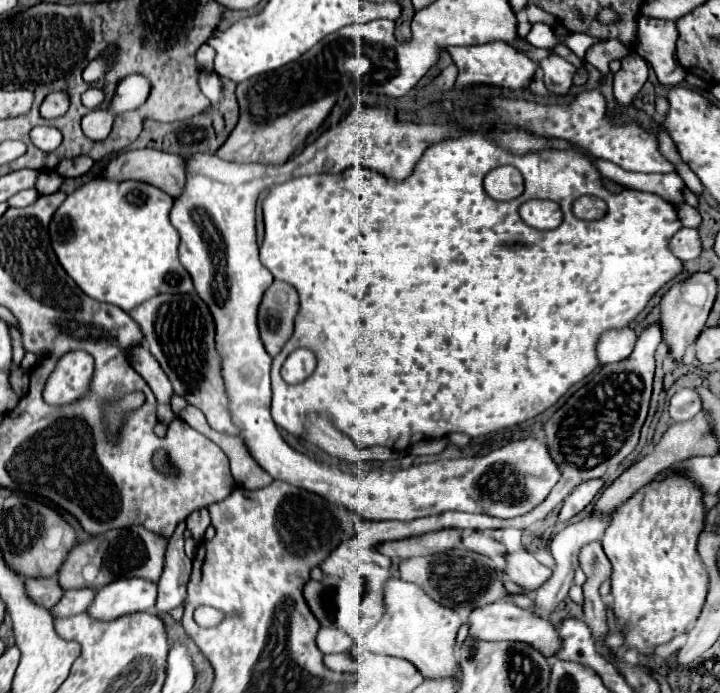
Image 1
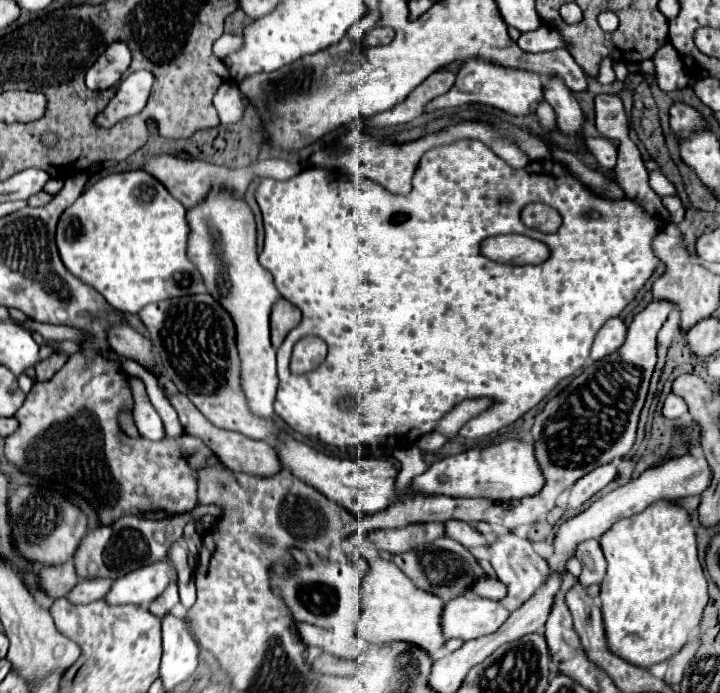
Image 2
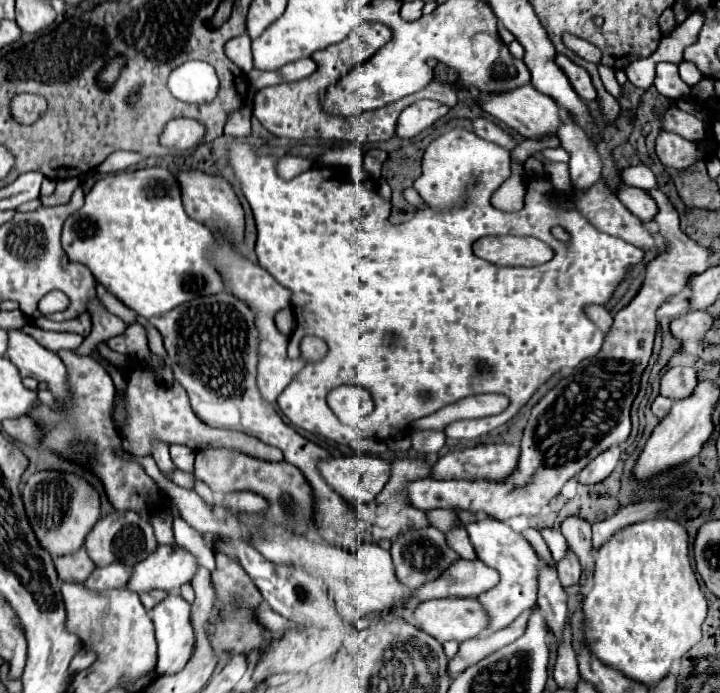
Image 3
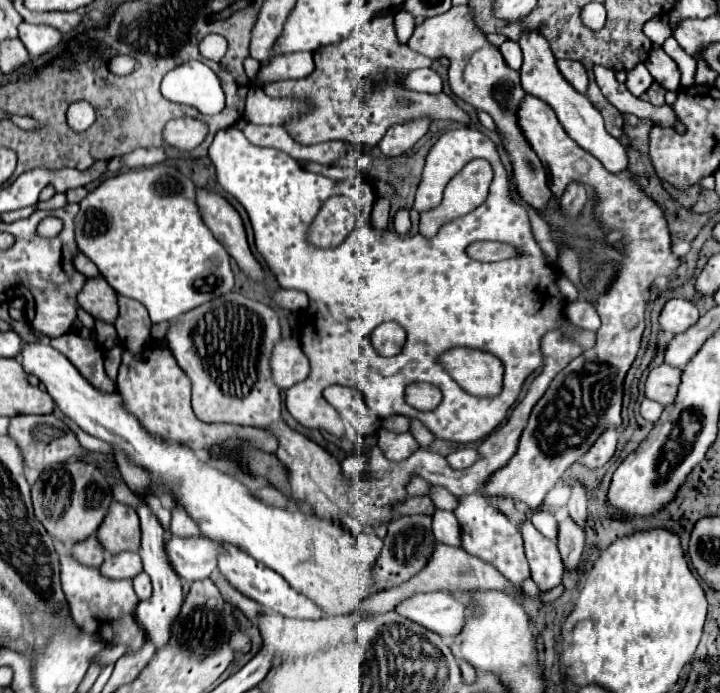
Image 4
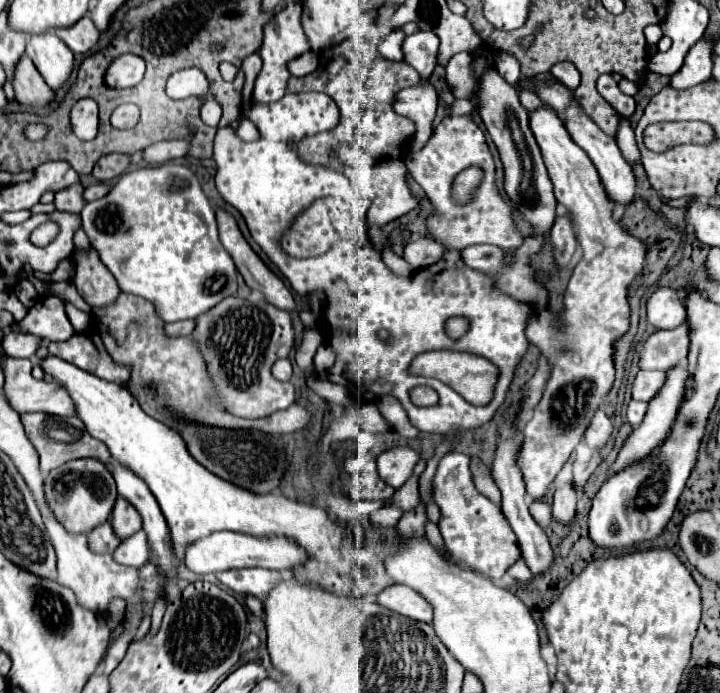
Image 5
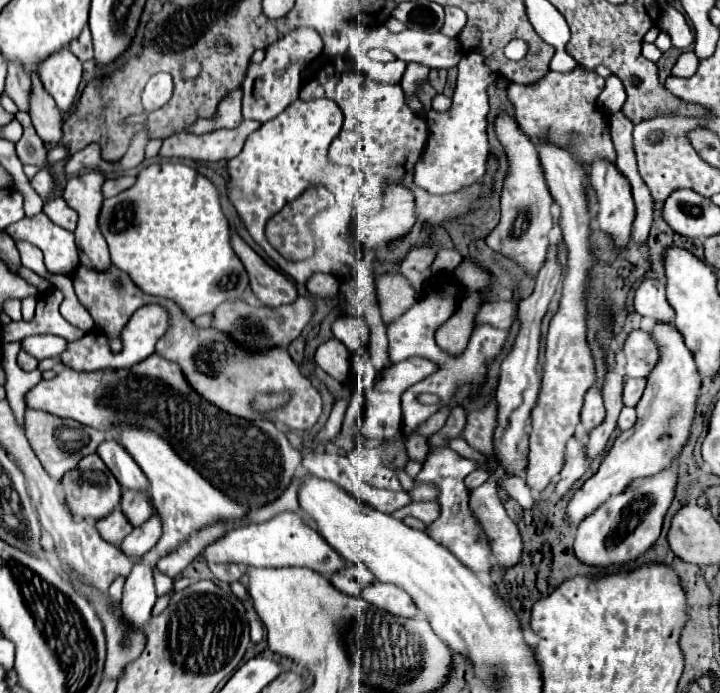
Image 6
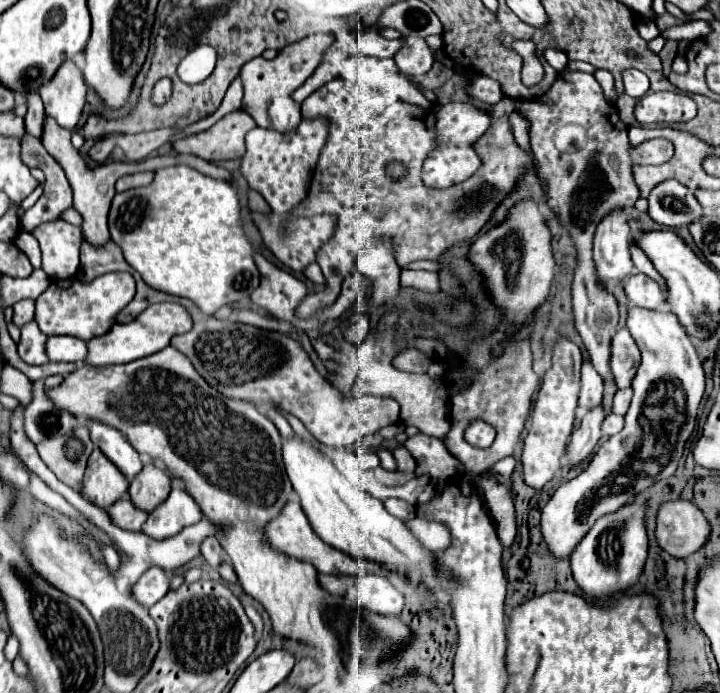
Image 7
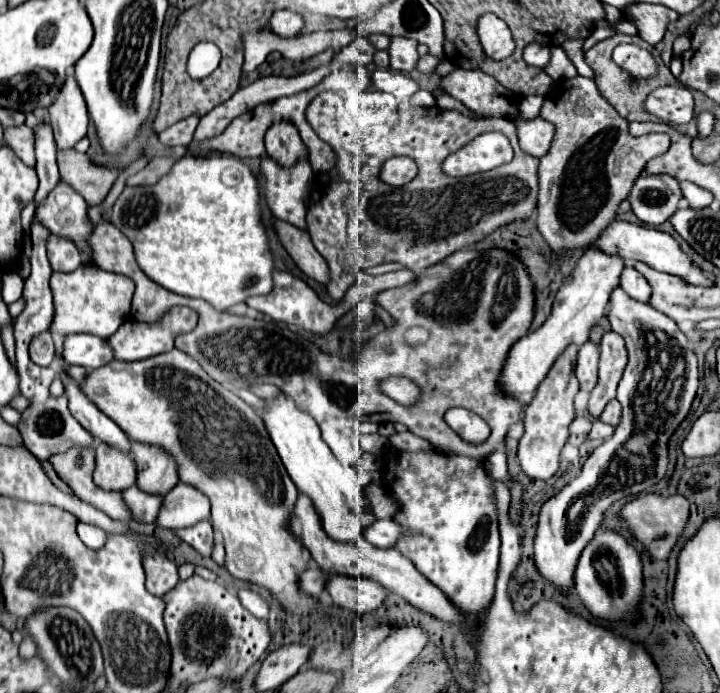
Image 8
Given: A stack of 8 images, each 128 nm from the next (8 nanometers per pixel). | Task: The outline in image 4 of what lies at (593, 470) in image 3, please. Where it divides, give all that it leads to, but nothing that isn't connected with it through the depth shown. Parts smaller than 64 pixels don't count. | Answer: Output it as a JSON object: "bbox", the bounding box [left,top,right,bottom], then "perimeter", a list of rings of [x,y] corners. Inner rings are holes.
{"bbox":[580,428,618,468],"perimeter":[[[610,428],[608,432],[604,432],[604,436],[600,436],[600,440],[586,452],[586,456],[580,460],[582,466],[586,468],[600,468],[604,466],[616,452],[616,444],[618,444],[618,432],[614,428]]]}

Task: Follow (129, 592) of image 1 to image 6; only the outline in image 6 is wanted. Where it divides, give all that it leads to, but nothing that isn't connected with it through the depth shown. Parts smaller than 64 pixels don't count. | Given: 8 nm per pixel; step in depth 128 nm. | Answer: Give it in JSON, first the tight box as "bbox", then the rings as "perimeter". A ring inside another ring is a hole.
{"bbox":[202,512,342,574],"perimeter":[[[282,512],[268,522],[246,524],[226,532],[222,538],[214,540],[202,550],[202,558],[208,564],[238,564],[238,566],[256,566],[256,568],[282,568],[282,566],[304,566],[320,574],[334,574],[340,570],[342,560],[324,542],[324,538],[306,526],[296,512]]]}

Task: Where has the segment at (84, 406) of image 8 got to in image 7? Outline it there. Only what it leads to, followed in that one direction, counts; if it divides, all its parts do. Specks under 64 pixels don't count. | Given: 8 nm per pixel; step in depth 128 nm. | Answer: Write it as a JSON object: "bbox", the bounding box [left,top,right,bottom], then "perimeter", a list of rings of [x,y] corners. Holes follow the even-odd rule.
{"bbox":[80,418,142,480],"perimeter":[[[80,418],[80,424],[90,428],[90,438],[92,442],[104,452],[104,456],[132,480],[140,470],[142,470],[142,460],[140,454],[130,446],[130,442],[114,428],[94,422],[94,420],[84,420]]]}

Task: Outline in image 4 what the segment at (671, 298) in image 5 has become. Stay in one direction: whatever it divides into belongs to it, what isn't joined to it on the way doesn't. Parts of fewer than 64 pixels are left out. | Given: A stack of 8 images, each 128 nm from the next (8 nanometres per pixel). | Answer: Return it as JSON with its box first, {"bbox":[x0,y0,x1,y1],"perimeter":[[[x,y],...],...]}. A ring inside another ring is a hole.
{"bbox":[660,300,700,334],"perimeter":[[[668,300],[666,306],[660,312],[660,326],[662,330],[668,330],[672,334],[680,334],[694,326],[700,318],[700,312],[694,302],[688,300]]]}

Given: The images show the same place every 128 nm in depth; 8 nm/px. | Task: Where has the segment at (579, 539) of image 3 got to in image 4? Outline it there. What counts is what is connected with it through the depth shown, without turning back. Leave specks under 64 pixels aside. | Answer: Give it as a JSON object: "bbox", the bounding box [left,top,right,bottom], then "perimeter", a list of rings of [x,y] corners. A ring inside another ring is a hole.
{"bbox":[568,484,588,528],"perimeter":[[[574,484],[572,486],[572,496],[570,496],[570,502],[568,502],[568,514],[580,528],[586,526],[586,518],[588,518],[586,502],[588,502],[586,500],[586,490],[580,484]]]}

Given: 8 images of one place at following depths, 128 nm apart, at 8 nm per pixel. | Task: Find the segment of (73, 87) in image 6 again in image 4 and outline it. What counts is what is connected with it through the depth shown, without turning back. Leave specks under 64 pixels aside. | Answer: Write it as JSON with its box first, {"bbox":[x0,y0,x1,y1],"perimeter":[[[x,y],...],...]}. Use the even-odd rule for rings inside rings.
{"bbox":[18,20,62,56],"perimeter":[[[22,20],[22,24],[18,26],[18,38],[24,42],[26,50],[32,56],[38,56],[38,54],[54,48],[62,40],[62,34],[60,34],[60,30],[56,30],[52,26],[30,24],[30,22]]]}

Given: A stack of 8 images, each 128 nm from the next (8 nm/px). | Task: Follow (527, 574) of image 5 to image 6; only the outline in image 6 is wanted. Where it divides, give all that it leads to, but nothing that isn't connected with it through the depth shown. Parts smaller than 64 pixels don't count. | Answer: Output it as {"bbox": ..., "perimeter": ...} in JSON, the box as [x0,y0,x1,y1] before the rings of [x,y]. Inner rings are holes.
{"bbox":[470,476,522,568],"perimeter":[[[490,476],[486,484],[470,492],[472,512],[484,524],[488,538],[492,540],[492,550],[498,568],[514,568],[522,558],[522,536],[516,522],[506,514],[498,492],[498,478]]]}

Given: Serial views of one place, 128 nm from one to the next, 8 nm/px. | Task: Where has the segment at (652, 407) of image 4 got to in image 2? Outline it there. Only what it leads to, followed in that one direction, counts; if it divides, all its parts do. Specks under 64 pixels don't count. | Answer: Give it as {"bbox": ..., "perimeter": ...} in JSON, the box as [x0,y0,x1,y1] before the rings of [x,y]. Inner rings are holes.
{"bbox":[662,394,688,420],"perimeter":[[[668,394],[666,402],[664,402],[664,408],[662,408],[662,414],[664,414],[666,418],[670,418],[670,420],[676,420],[676,418],[682,418],[686,412],[688,412],[686,402],[684,402],[680,396]]]}

